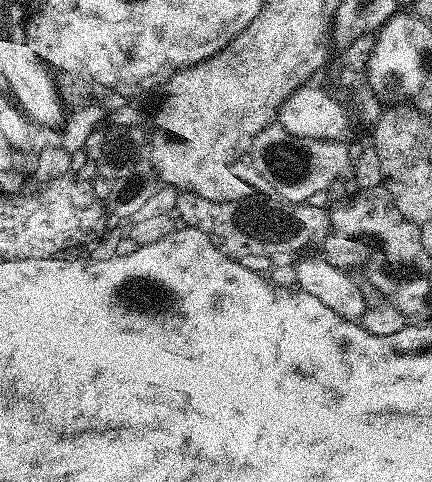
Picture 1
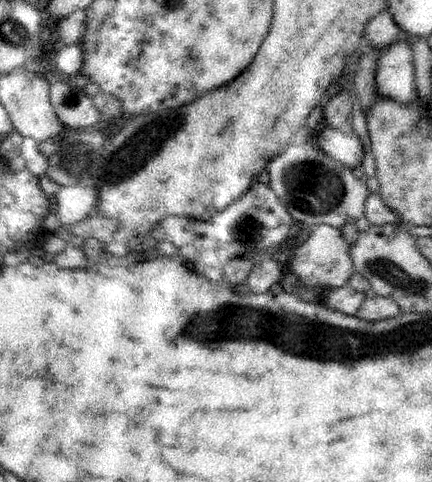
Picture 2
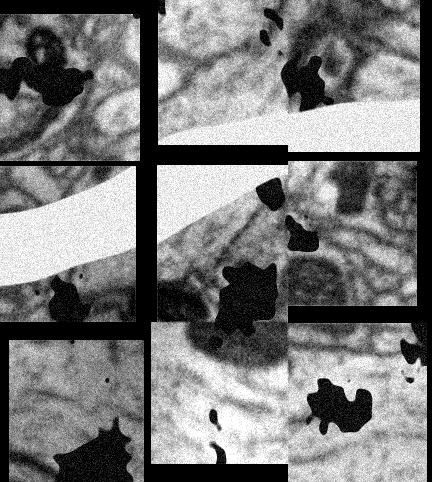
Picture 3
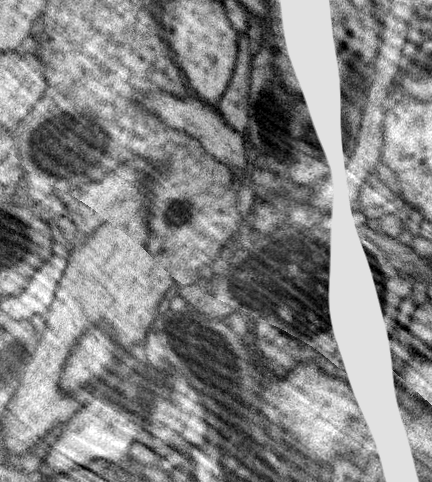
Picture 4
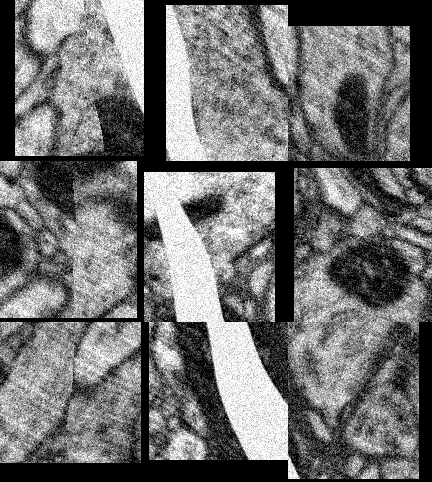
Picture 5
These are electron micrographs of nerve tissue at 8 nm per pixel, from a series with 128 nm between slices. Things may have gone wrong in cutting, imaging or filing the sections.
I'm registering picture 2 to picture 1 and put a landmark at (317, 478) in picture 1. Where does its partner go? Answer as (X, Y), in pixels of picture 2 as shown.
(326, 455)

